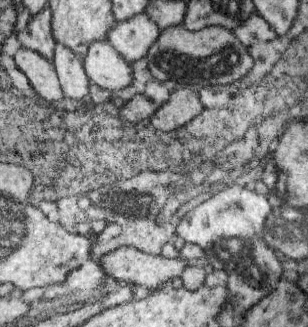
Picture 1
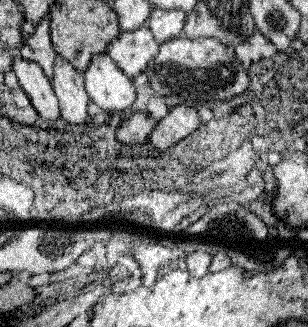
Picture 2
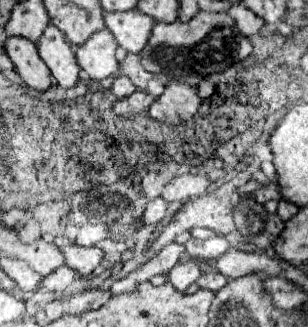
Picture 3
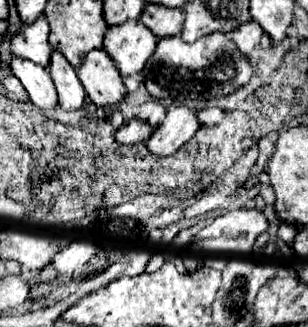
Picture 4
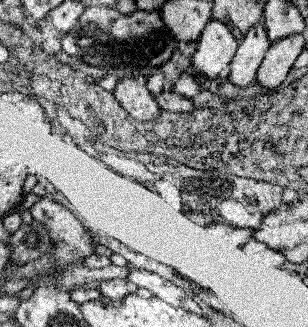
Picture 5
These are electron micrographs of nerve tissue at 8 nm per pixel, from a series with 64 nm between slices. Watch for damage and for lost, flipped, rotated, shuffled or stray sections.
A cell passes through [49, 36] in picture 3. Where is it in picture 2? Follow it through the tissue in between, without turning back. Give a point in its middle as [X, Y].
[69, 85]

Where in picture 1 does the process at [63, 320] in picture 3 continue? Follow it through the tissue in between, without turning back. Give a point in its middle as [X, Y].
[179, 319]

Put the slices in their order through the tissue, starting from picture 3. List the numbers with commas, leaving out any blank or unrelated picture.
3, 5, 4, 1, 2

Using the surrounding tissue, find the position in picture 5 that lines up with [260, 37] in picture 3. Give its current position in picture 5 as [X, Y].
[52, 30]

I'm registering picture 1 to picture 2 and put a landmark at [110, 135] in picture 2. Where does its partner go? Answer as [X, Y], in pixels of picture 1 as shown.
[114, 116]

